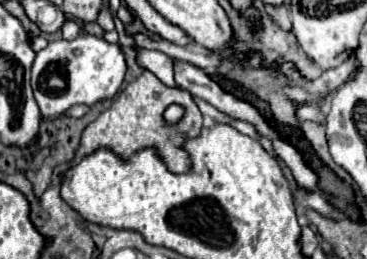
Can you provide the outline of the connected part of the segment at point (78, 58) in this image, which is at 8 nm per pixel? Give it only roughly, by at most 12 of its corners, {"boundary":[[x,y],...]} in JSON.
{"boundary":[[51,41],[31,87],[45,119],[115,97],[119,43]]}

